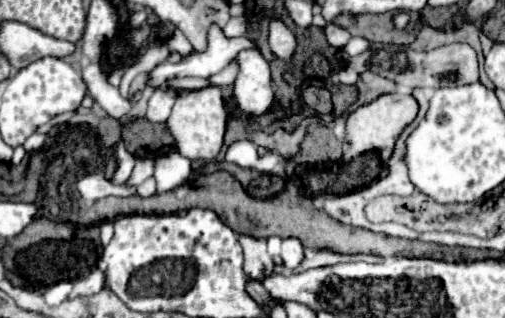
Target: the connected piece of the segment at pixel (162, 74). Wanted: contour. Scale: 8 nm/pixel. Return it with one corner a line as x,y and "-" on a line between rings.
213,24
207,32
207,48
203,52
191,52
183,56
179,62
163,62
157,68
149,72
147,86
157,88
159,84
185,78
185,76
197,76
197,78
209,78
217,72
221,72
241,50
245,48
257,48
255,42
247,36
239,38
227,38
223,30

